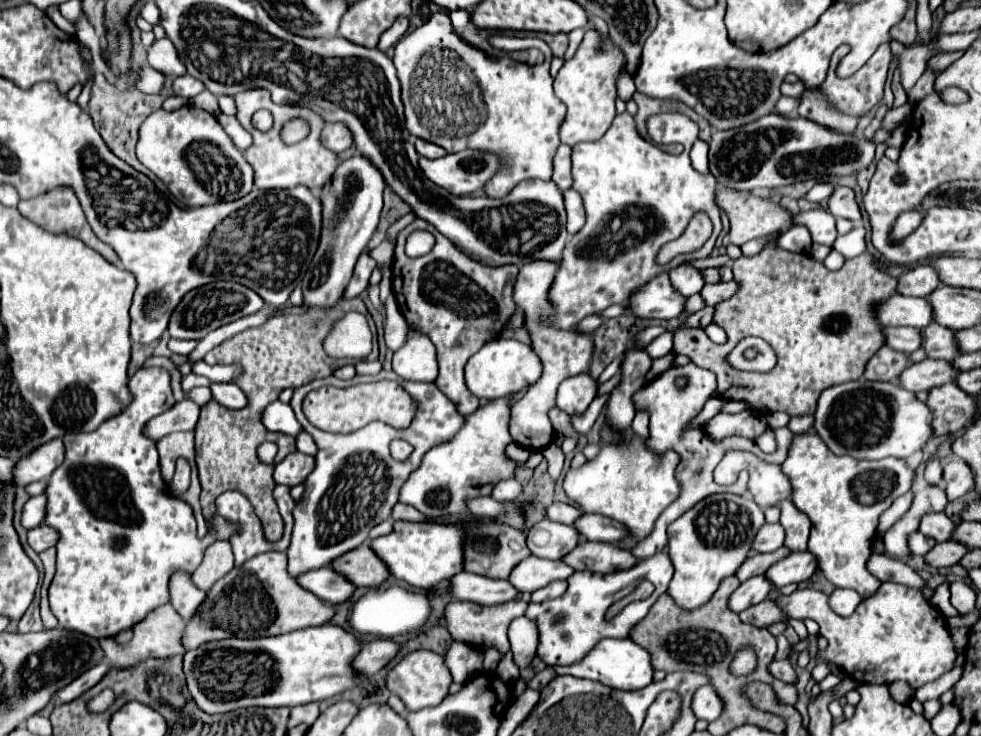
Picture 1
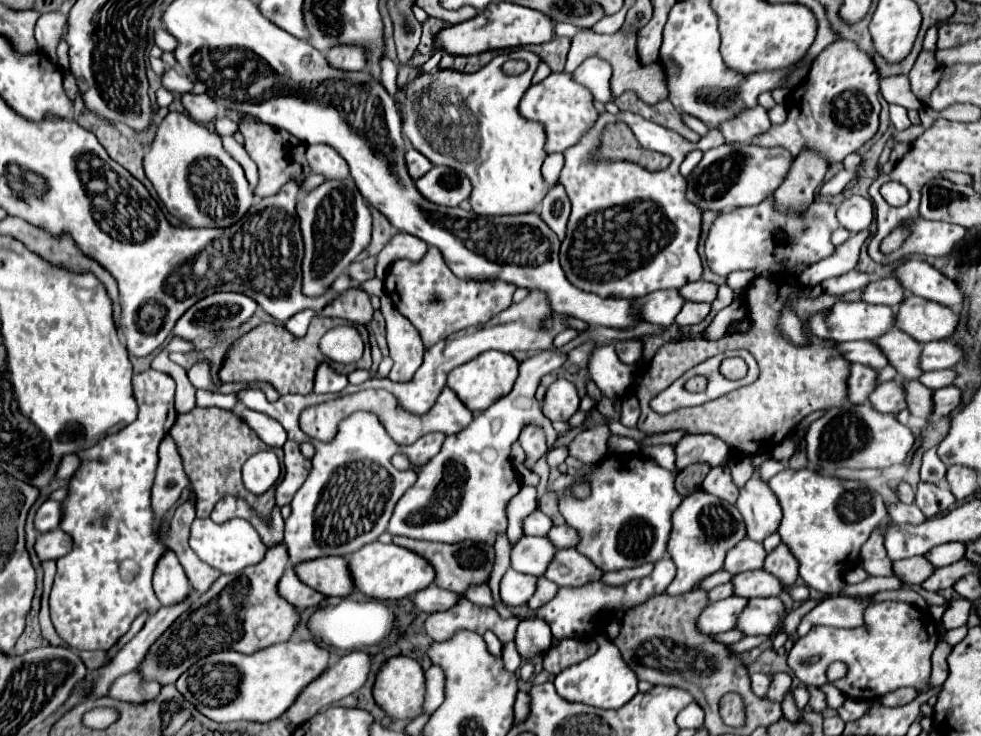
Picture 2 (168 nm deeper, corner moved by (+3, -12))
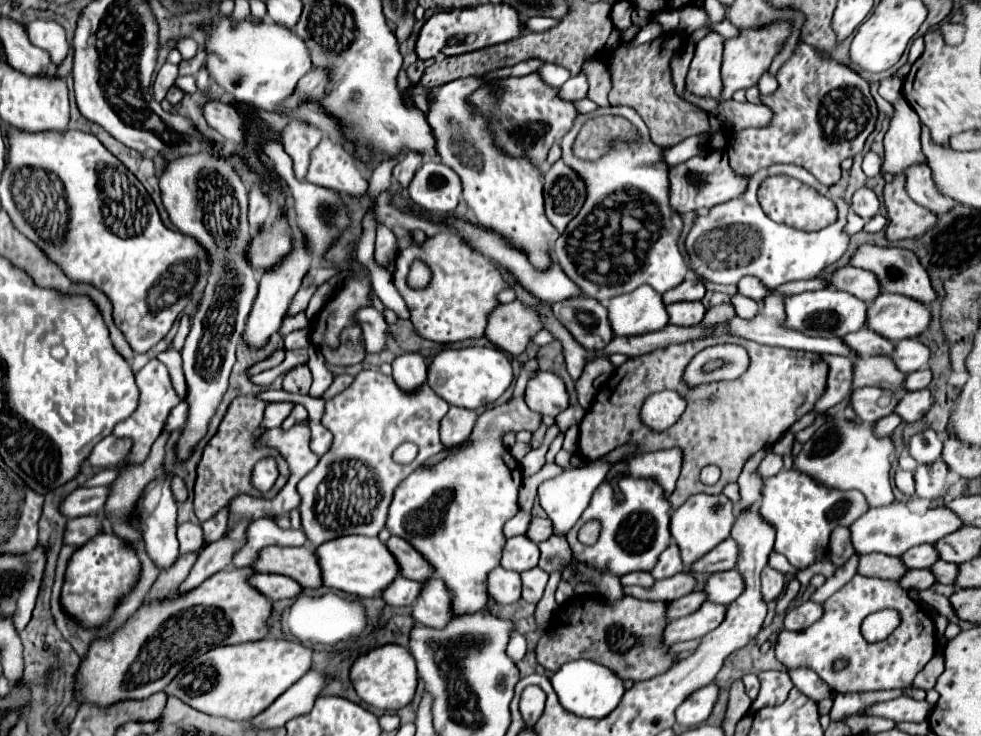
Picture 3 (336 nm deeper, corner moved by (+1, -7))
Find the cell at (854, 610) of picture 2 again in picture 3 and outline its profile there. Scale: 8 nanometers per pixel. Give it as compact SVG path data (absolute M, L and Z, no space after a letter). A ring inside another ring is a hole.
M806 600L802 602L800 606L796 608L790 608L786 612L786 618L784 618L784 628L786 630L804 630L806 626L814 624L818 618L822 618L824 610L822 610L822 604L814 602L814 600Z

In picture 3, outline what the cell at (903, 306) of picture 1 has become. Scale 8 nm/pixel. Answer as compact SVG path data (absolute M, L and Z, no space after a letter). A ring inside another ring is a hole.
M830 288L792 294L786 298L786 324L808 336L822 336L822 338L846 336L850 332L866 328L866 306L868 302L862 302L860 298L854 298L852 294L846 294L842 290Z

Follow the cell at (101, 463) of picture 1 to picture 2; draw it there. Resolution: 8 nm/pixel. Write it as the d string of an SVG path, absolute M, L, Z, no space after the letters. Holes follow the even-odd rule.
M148 369L134 375L134 397L140 405L138 419L122 431L104 437L88 451L78 453L84 467L76 471L70 481L70 495L62 503L64 517L60 529L72 535L74 549L58 559L58 573L50 593L50 617L56 633L74 649L104 649L108 651L130 627L142 611L158 611L160 601L152 593L152 573L164 553L160 533L154 527L154 513L150 511L150 487L158 463L158 445L176 421L174 411L174 383L168 375Z

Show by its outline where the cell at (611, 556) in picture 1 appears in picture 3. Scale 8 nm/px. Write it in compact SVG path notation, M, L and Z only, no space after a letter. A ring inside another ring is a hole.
M548 538L546 542L540 542L540 568L546 570L548 574L552 574L554 570L562 572L564 568L568 568L574 560L574 554L570 550L570 544L566 538Z

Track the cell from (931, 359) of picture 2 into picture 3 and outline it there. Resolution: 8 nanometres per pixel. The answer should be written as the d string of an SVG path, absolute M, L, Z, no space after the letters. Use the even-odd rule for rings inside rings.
M902 340L902 342L896 342L892 360L896 362L896 366L902 372L910 374L910 372L916 372L916 370L928 366L930 348L926 344L922 344L920 340Z

